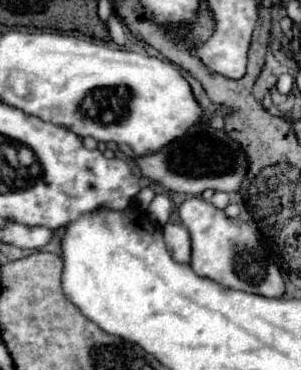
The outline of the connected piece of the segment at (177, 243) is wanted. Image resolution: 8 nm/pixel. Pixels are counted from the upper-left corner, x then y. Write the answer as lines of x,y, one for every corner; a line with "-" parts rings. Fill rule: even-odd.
167,222
163,226
163,232
165,232
167,250
171,252
173,260
179,262
179,264
189,264
191,262
191,236
189,236
189,230
181,224

